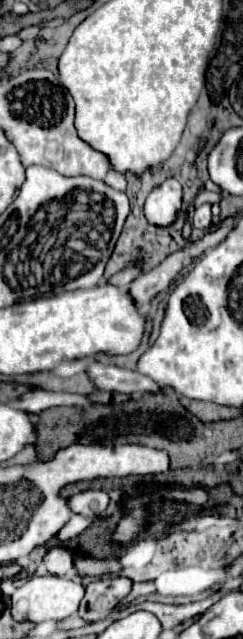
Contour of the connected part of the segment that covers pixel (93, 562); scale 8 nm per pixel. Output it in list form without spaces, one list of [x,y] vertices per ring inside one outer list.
[[[75,557],[75,569],[81,577],[91,575],[107,575],[119,571],[119,561],[117,559],[93,559],[93,557]]]

